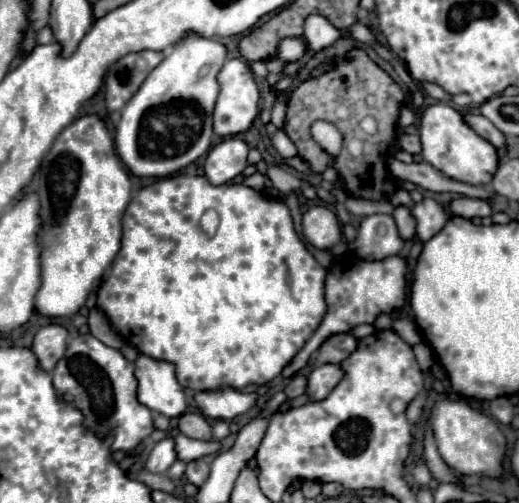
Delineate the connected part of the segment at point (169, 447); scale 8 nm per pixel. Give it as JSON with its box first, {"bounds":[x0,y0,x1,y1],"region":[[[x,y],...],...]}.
{"bounds":[145,438,177,474],"region":[[[165,438],[161,442],[155,444],[155,448],[151,450],[147,462],[145,462],[145,468],[153,474],[163,474],[169,470],[169,466],[177,460],[177,454],[175,454],[175,444],[173,444],[173,438]]]}

